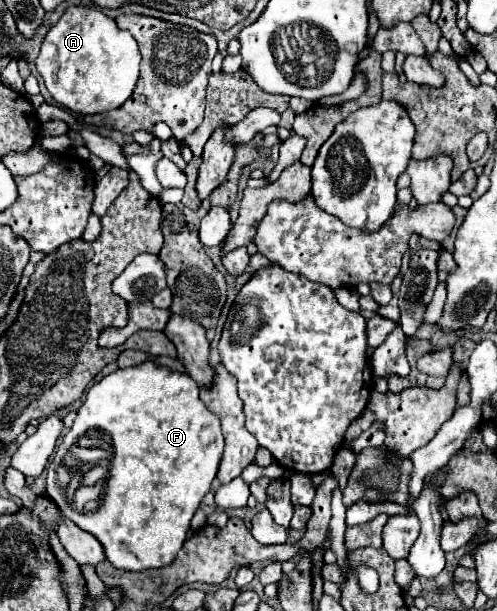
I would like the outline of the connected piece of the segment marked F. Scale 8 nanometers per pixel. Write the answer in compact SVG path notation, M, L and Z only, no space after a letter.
M149 356L145 362L129 368L119 368L117 372L91 386L87 400L77 410L73 428L59 446L57 456L63 456L63 449L68 451L82 435L94 428L103 428L105 432L109 432L115 448L115 456L111 458L109 466L105 496L99 510L79 514L67 502L61 486L57 484L57 473L52 465L47 472L47 494L59 504L65 518L73 520L81 530L93 534L103 544L107 560L117 568L139 572L171 564L187 538L193 514L197 512L203 496L211 490L211 482L215 480L219 470L225 446L219 418L211 414L201 402L199 386L187 372L173 372L167 366L155 364L155 358Z

